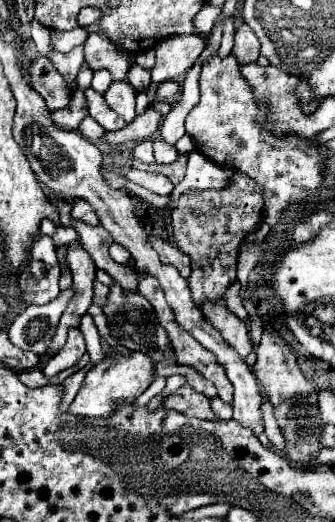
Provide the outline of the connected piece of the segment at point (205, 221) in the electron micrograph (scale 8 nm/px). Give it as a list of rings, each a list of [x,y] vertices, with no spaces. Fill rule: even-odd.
[[[239,172],[229,188],[187,192],[179,198],[177,208],[171,212],[171,226],[177,246],[191,258],[189,290],[197,308],[203,302],[223,298],[225,290],[237,278],[237,246],[259,222],[263,212],[263,188]]]

